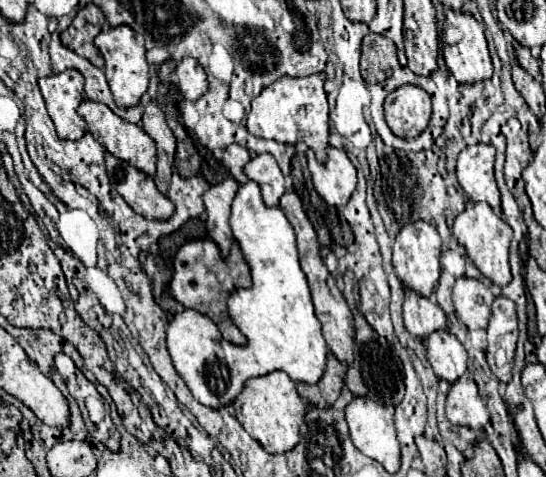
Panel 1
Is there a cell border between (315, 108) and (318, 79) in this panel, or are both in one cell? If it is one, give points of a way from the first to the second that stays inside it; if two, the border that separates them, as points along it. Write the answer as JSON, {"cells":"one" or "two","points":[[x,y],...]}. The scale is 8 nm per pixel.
{"cells":"one","points":[[319,94]]}

